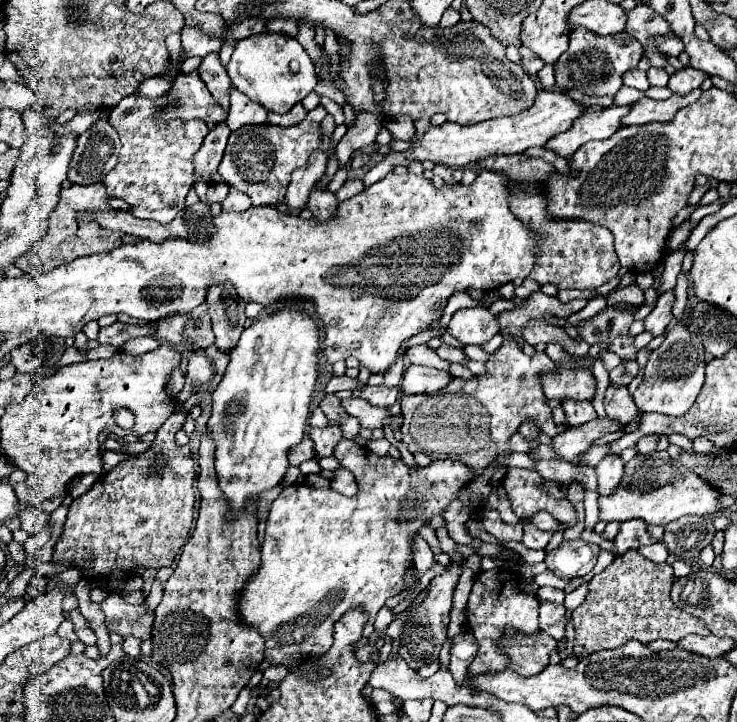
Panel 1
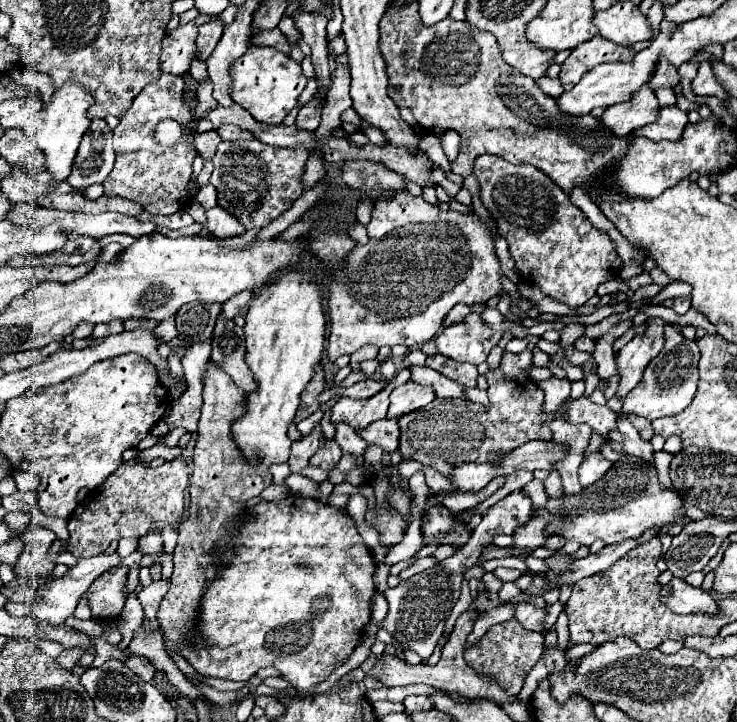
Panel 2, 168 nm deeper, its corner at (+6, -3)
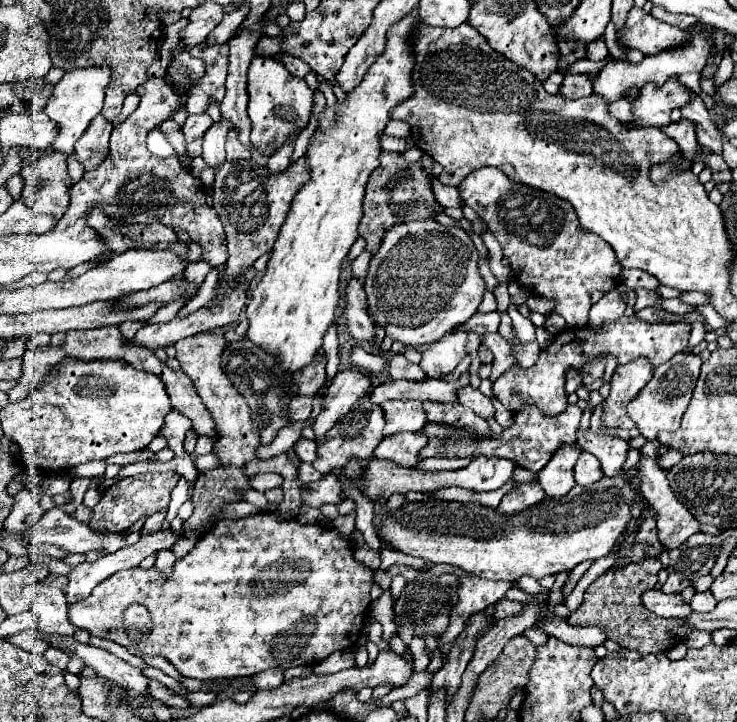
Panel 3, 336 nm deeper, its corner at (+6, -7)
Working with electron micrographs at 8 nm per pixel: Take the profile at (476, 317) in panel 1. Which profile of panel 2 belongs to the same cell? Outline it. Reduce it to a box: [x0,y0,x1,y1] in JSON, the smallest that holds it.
[435,311,501,365]

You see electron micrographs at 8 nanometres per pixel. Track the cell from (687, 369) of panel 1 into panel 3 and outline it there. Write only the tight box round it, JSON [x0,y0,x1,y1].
[627,353,701,439]

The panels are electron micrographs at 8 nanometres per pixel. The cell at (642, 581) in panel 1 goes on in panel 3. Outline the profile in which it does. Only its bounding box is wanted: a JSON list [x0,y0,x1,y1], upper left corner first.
[569,559,691,655]

